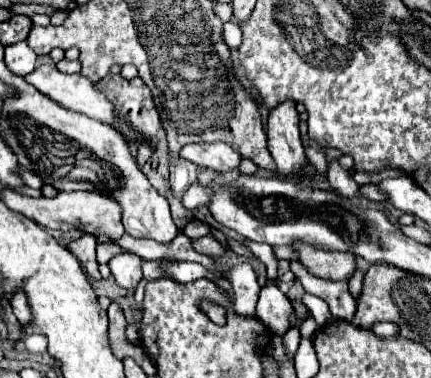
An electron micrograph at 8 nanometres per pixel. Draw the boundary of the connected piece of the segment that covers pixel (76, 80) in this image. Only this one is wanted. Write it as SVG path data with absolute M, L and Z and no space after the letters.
M44 64L44 66L36 68L34 72L30 72L24 80L26 80L28 84L32 84L34 88L38 88L38 90L40 90L42 94L46 94L48 98L52 98L54 102L62 104L64 108L76 110L76 112L82 112L82 114L88 114L90 118L96 118L96 120L100 120L100 122L104 122L104 124L108 124L108 126L112 126L112 128L116 128L128 142L132 142L132 144L136 144L136 146L142 146L142 144L156 146L152 138L144 138L140 132L136 132L136 130L132 128L130 120L128 120L126 116L122 116L122 114L116 110L116 106L106 98L106 94L96 88L96 82L88 80L86 76L82 76L82 74L62 74L54 64Z

